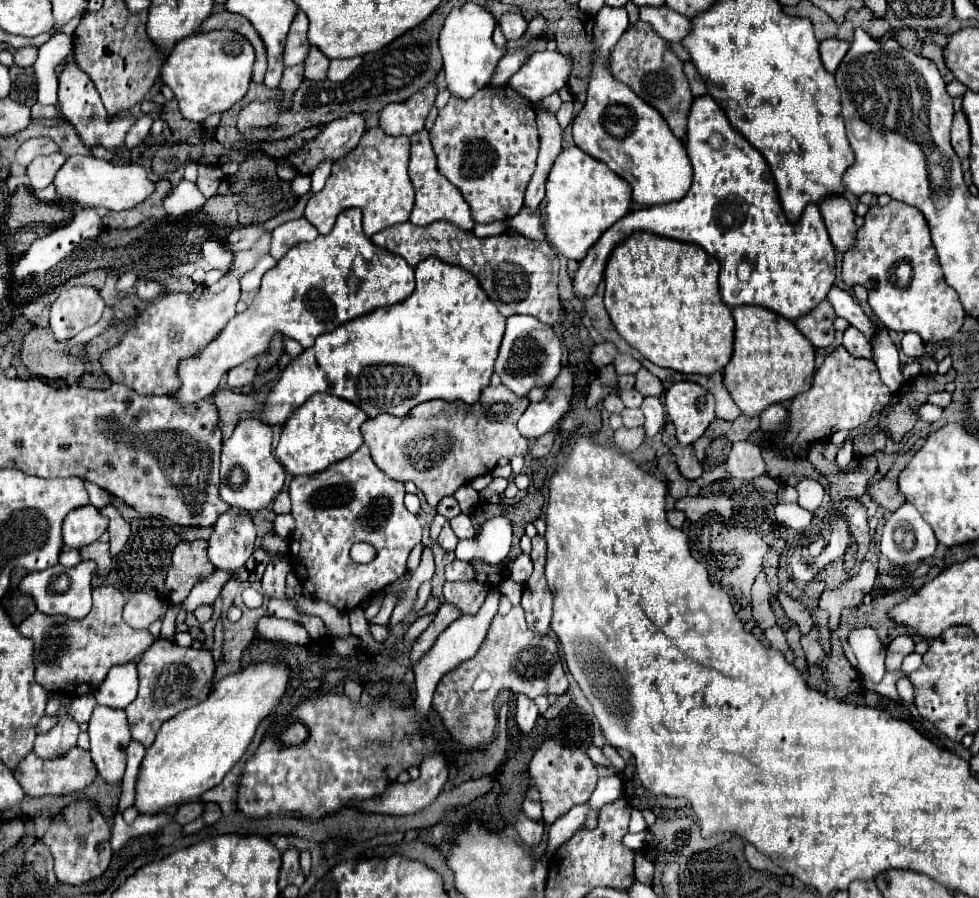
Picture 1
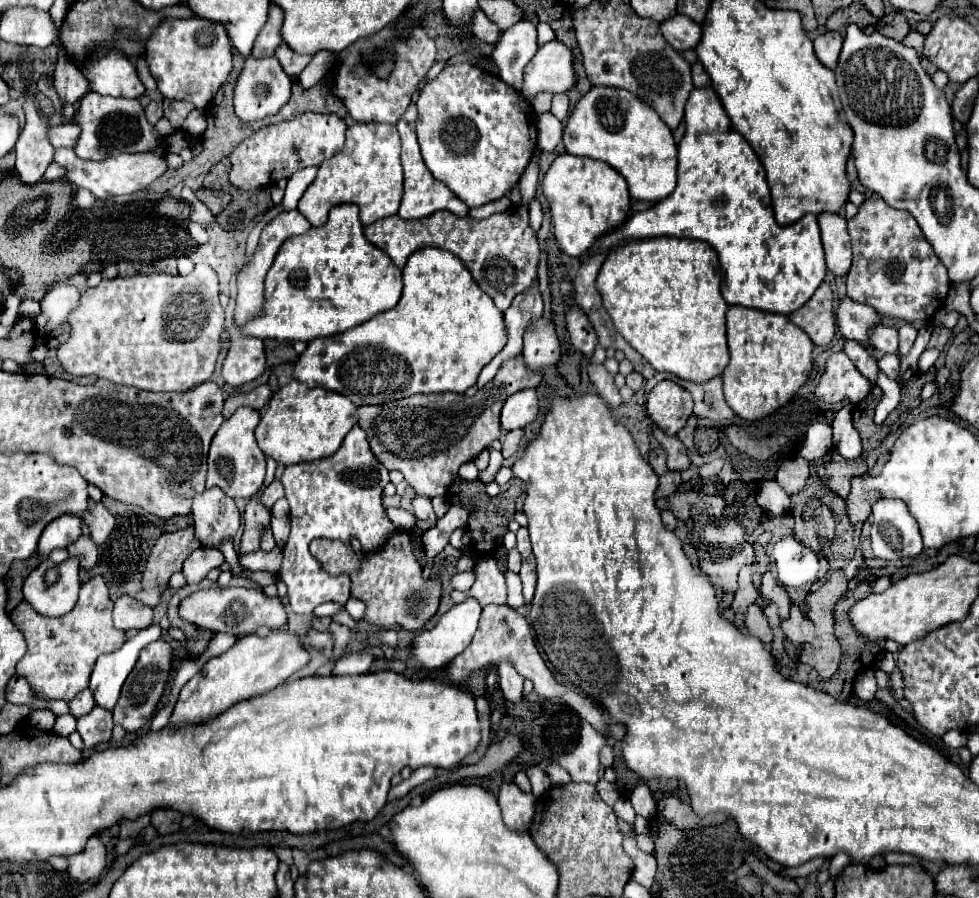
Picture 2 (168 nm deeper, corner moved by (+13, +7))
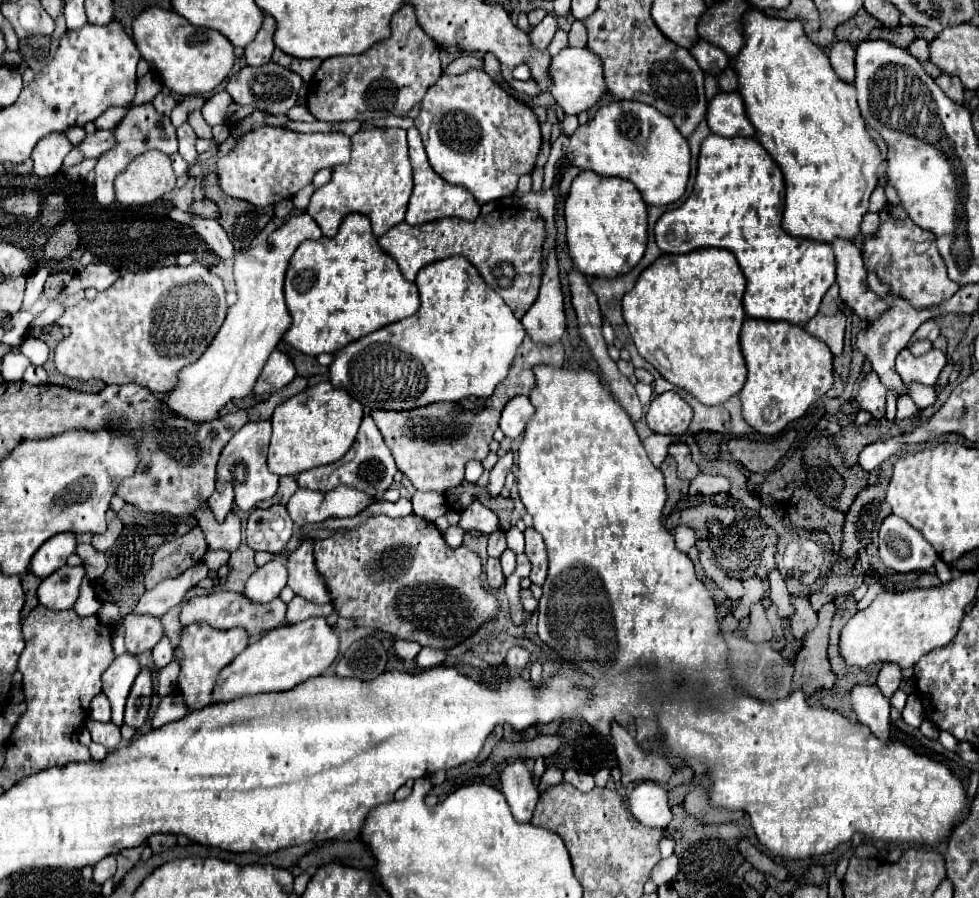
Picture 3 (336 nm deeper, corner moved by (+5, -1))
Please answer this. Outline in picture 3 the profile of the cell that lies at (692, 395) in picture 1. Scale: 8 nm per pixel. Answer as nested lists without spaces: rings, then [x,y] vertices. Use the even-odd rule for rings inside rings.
[[[664,392],[656,396],[646,412],[646,422],[656,434],[680,436],[688,430],[692,408],[678,392]]]

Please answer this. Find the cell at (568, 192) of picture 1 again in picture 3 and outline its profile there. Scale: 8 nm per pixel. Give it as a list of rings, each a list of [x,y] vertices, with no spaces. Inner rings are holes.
[[[582,170],[566,198],[566,240],[574,266],[594,278],[616,278],[630,272],[648,244],[648,206],[628,180]]]

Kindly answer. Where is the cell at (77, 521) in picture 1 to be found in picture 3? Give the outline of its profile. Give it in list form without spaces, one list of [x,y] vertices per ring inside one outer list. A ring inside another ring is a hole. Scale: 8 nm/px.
[[[60,534],[48,540],[48,544],[40,546],[36,550],[36,556],[32,556],[32,564],[28,564],[28,572],[32,572],[36,578],[50,576],[56,572],[56,568],[62,568],[66,564],[66,558],[76,550],[76,536],[72,534]]]

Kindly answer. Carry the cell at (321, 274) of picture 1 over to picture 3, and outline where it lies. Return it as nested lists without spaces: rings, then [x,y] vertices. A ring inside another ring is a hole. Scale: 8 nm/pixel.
[[[350,214],[340,224],[340,230],[334,238],[322,236],[320,240],[306,240],[294,252],[284,284],[286,304],[292,314],[292,328],[284,334],[284,340],[296,350],[318,356],[322,352],[338,352],[344,344],[350,344],[370,332],[376,332],[392,322],[412,316],[420,308],[420,296],[416,284],[404,280],[398,264],[388,256],[380,246],[376,236],[372,234],[370,220],[362,214]]]

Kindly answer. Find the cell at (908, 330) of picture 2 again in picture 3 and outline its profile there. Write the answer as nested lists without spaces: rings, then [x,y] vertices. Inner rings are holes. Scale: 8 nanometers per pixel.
[[[928,320],[928,322],[924,322],[924,324],[916,330],[912,342],[914,342],[914,340],[920,340],[920,338],[928,338],[930,342],[934,342],[934,340],[938,338],[938,334],[940,334],[940,326],[938,326],[934,320]]]

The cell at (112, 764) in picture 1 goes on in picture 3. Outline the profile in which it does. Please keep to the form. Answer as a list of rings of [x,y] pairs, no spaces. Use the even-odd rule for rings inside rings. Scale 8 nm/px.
[[[90,720],[86,724],[88,732],[92,734],[92,740],[106,746],[108,750],[116,750],[116,746],[120,744],[120,728],[116,728],[112,722],[96,722],[96,720]]]

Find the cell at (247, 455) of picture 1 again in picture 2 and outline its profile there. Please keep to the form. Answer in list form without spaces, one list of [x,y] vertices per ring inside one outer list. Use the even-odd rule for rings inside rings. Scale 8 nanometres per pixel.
[[[240,408],[228,420],[224,420],[224,424],[216,432],[216,436],[212,440],[212,446],[210,446],[206,488],[220,486],[230,498],[250,498],[258,492],[258,488],[264,482],[264,474],[266,474],[264,452],[258,448],[256,438],[254,438],[254,430],[256,430],[258,422],[260,422],[260,414],[252,408]],[[220,458],[226,458],[226,460],[232,462],[234,472],[232,472],[230,480],[222,480],[222,476],[220,476],[220,470],[218,470],[218,460]]]

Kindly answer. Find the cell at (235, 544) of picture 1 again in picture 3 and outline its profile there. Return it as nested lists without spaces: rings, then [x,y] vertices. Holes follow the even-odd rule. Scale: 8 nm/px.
[[[216,480],[216,490],[214,490],[214,494],[208,498],[208,504],[210,504],[214,516],[216,516],[218,520],[224,520],[226,514],[232,510],[232,504],[234,504],[232,484],[230,484],[230,482]]]

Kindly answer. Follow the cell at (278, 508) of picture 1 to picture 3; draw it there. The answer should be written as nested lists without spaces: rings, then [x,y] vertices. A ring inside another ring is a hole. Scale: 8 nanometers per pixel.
[[[282,476],[280,478],[280,488],[278,492],[274,494],[274,498],[270,502],[276,502],[276,504],[288,504],[290,496],[298,490],[298,482],[294,476]]]

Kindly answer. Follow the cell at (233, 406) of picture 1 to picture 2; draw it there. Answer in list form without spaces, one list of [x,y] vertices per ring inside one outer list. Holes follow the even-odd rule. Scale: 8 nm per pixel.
[[[256,386],[256,388],[250,390],[250,392],[236,392],[236,394],[228,396],[228,400],[224,402],[222,416],[224,416],[224,418],[230,418],[230,416],[232,416],[238,408],[242,408],[242,406],[260,410],[268,398],[270,398],[270,388],[268,388],[268,386]]]

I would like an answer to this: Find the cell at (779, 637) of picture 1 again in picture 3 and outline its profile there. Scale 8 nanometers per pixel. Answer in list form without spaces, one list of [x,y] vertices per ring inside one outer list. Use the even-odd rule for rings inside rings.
[[[760,602],[752,604],[750,608],[750,626],[746,628],[746,638],[750,642],[766,642],[772,638],[772,626],[768,624],[764,606]]]

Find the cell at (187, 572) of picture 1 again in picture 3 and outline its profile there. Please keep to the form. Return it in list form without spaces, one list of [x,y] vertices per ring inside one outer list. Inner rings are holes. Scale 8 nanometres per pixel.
[[[192,528],[188,534],[162,544],[152,556],[152,568],[146,572],[146,588],[154,588],[166,578],[176,578],[202,562],[206,548],[208,544],[200,528]]]

